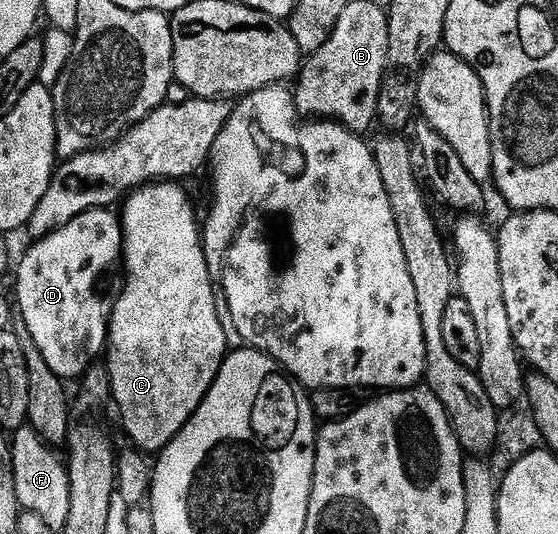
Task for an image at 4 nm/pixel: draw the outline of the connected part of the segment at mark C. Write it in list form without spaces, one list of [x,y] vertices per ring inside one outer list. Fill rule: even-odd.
[[[169,181],[144,185],[129,194],[120,209],[126,286],[108,313],[104,364],[110,373],[112,401],[116,409],[118,405],[122,425],[134,440],[133,448],[146,455],[161,453],[192,419],[228,356],[213,295],[216,281],[208,271],[202,250],[200,217],[194,214],[194,205],[182,188]]]

